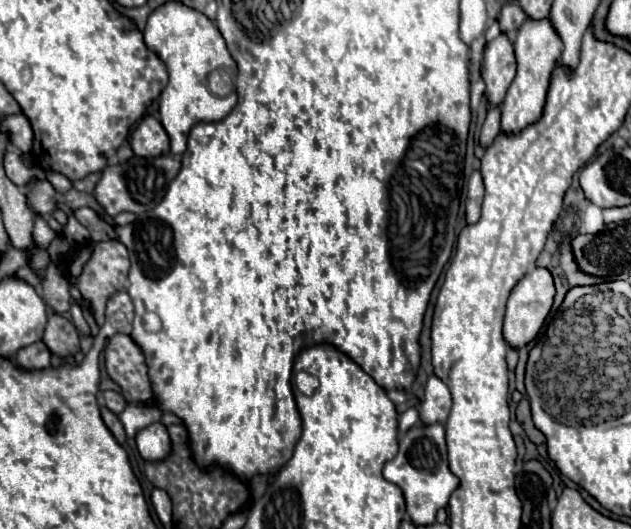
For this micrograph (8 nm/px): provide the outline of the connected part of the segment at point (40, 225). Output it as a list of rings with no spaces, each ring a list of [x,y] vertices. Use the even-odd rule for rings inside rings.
[[[41,216],[34,217],[33,242],[35,242],[35,246],[47,248],[49,242],[57,237],[58,235],[54,230],[51,230],[45,218],[41,218]]]

